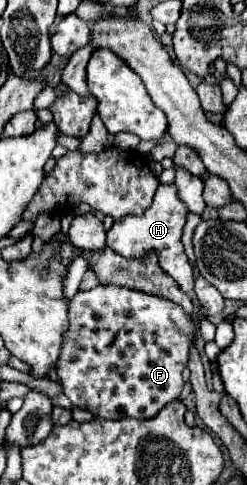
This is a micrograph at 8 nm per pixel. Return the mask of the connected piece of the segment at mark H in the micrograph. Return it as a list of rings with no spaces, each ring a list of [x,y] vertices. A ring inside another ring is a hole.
[[[159,184],[157,192],[155,192],[155,198],[153,198],[153,204],[151,204],[149,210],[145,210],[143,216],[125,216],[125,218],[115,220],[115,224],[107,232],[107,246],[113,252],[121,254],[123,258],[143,258],[145,254],[155,252],[157,258],[159,258],[161,270],[165,270],[165,274],[169,274],[181,286],[181,290],[185,290],[185,294],[189,294],[191,302],[197,306],[201,336],[203,336],[205,342],[211,342],[215,338],[215,326],[203,314],[203,308],[201,308],[199,298],[197,298],[195,288],[193,288],[193,268],[189,266],[187,256],[183,252],[183,244],[181,244],[181,234],[183,234],[185,220],[187,220],[187,208],[177,198],[175,184]]]

